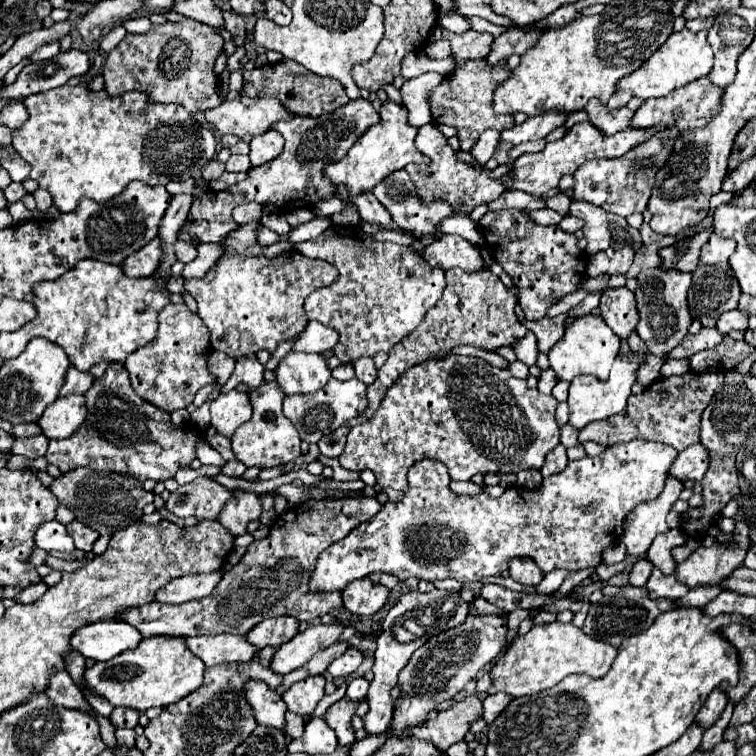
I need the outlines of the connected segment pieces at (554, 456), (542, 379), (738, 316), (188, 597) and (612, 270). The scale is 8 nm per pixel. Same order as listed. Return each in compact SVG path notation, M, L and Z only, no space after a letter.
M559 443L559 445L547 455L541 473L543 473L543 477L549 477L549 475L553 475L553 473L561 473L561 471L565 469L565 465L567 465L567 453L565 453L565 447Z
M545 369L545 371L541 371L541 375L539 375L537 389L539 389L541 393L551 393L551 389L555 387L555 383L557 383L557 375L555 375L555 371Z
M739 309L723 313L723 315L719 317L719 321L717 321L717 329L719 329L721 333L725 333L725 335L727 335L729 331L733 331L733 329L747 331L747 327L749 327L749 315L741 313Z
M201 573L201 575L187 575L187 577L179 577L173 579L171 583L167 583L167 587L161 587L155 593L155 601L177 601L177 603L185 603L185 601L193 601L193 599L201 599L213 593L215 585L219 583L221 573Z
M625 245L621 249L615 251L615 255L611 257L611 265L609 265L609 275L625 275L627 269L631 267L635 257L635 247L633 245Z

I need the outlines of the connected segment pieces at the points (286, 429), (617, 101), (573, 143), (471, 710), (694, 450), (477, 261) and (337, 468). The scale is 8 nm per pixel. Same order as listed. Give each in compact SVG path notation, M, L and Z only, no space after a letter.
M275 381L263 383L263 387L249 393L249 401L253 407L253 415L231 437L231 449L235 457L247 467L277 467L295 461L301 455L299 451L301 439L295 427L291 425L291 421L281 411L283 391L279 391L279 385Z
M615 91L615 93L611 95L611 99L609 99L607 107L609 107L609 109L619 109L619 107L627 105L631 97L633 97L633 95L631 95L631 91Z
M581 121L577 125L573 125L573 129L569 129L569 133L553 143L547 143L543 151L539 153L531 153L531 155L521 155L515 163L513 163L513 175L511 177L503 177L503 183L509 189L519 189L525 193L531 193L533 197L543 197L549 189L555 189L561 181L563 175L573 175L577 167L581 167L585 161L589 159L607 159L607 157L619 157L625 155L627 151L631 151L631 147L637 147L639 143L647 141L651 135L655 135L655 127L649 129L635 129L635 127L627 127L615 135L603 135L593 123L589 121Z
M469 695L463 701L457 701L449 709L441 711L429 723L405 729L401 737L425 739L435 743L439 751L445 751L453 743L461 741L471 729L471 725L481 719L481 715L483 715L483 701L477 695Z
M697 443L697 445L691 445L687 449L683 449L677 459L673 461L671 465L671 475L679 477L679 479L695 479L695 481L701 481L705 471L709 467L709 453L707 449Z
M443 235L443 239L435 239L423 251L425 261L431 267L441 267L443 271L451 267L459 267L463 271L481 271L485 269L479 249L463 239L461 235Z
M319 457L319 461L323 465L329 465L333 469L333 479L336 481L356 481L360 479L360 473L355 471L349 471L341 467L338 458Z

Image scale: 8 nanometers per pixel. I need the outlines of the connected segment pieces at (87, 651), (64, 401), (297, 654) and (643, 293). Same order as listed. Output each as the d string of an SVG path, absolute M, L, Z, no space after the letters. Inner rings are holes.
M105 619L79 627L79 631L71 635L71 647L93 661L109 661L115 655L137 647L141 639L143 635L139 635L129 623Z
M65 395L43 411L39 425L47 439L65 439L67 435L73 435L81 427L85 415L87 415L85 397ZM51 433L67 433L67 435L51 435Z
M339 621L331 625L321 623L321 625L307 627L305 631L297 633L291 641L287 641L283 647L277 649L271 661L271 669L279 675L287 675L293 669L303 667L317 651L333 645L341 633L343 633L343 627Z
M659 267L643 269L643 273L637 277L635 299L637 299L639 323L635 331L645 341L647 349L663 361L667 361L669 351L683 341L683 337L687 335L687 327L691 325L691 315L687 307L689 285L691 285L691 273L661 271Z

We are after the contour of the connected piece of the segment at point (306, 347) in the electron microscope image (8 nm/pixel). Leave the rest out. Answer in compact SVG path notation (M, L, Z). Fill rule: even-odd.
M309 321L297 343L293 345L293 351L305 351L305 353L321 353L321 351L331 351L337 343L339 335L315 321Z

